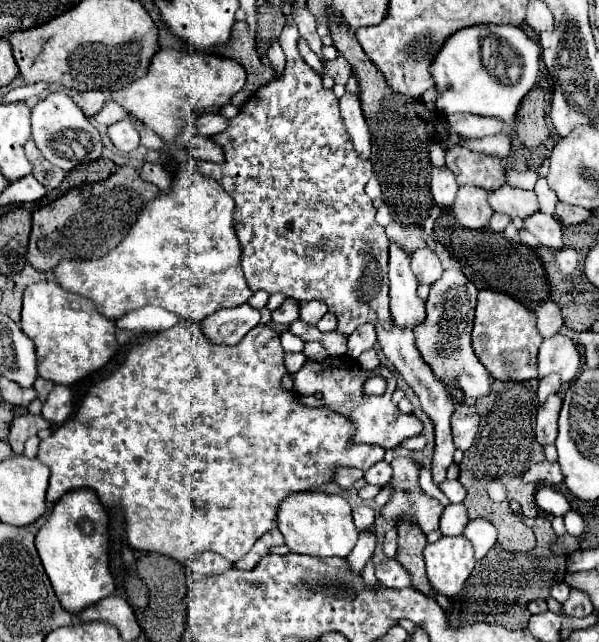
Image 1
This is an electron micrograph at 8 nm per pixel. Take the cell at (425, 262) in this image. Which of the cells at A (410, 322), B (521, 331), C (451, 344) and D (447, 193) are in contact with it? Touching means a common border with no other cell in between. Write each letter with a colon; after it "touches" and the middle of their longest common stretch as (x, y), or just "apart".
A: touches (412, 271)
B: apart
C: touches (438, 278)
D: apart

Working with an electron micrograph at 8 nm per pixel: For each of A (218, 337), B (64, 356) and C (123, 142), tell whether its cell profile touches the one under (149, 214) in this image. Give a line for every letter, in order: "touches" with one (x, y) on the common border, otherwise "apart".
A: touches (221, 309)
B: touches (84, 297)
C: apart

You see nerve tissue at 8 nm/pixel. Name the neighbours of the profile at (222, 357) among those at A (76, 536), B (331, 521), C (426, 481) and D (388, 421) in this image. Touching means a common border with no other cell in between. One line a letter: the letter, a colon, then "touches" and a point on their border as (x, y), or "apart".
A: touches (85, 487)
B: touches (288, 496)
C: apart
D: touches (354, 428)

